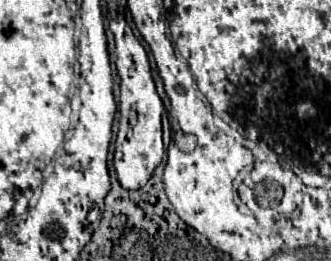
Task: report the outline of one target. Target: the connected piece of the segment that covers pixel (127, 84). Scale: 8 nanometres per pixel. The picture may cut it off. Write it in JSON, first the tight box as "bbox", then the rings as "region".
{"bbox":[115,38,165,190],"region":[[[135,38],[135,58],[117,58],[117,72],[121,78],[121,98],[119,98],[119,134],[115,142],[115,170],[117,180],[125,190],[137,190],[147,184],[153,170],[161,164],[165,148],[161,140],[161,116],[165,106],[157,94],[151,66],[145,48]]]}

